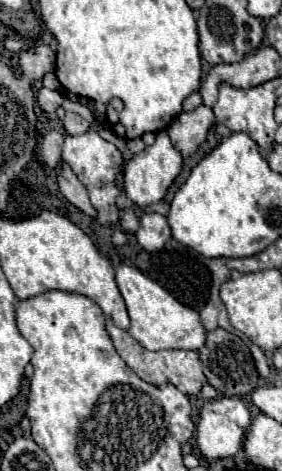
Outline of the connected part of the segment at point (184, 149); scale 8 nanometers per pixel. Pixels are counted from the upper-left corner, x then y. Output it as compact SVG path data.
M198 106L192 112L182 112L168 126L172 144L182 152L182 156L192 156L196 148L206 140L208 130L214 124L214 112L208 106Z

